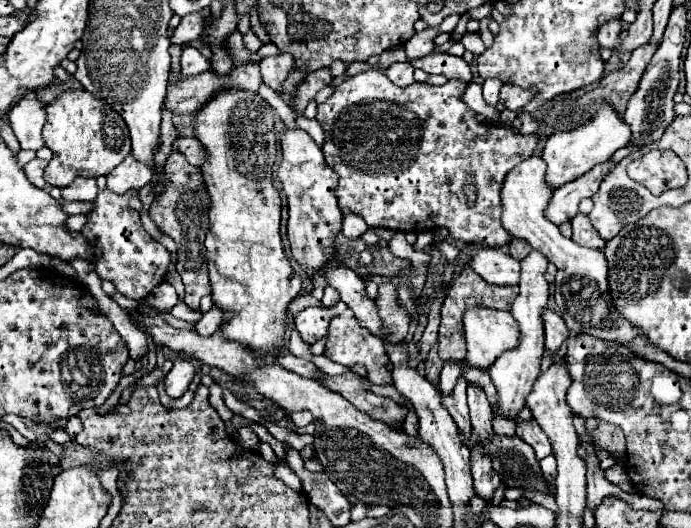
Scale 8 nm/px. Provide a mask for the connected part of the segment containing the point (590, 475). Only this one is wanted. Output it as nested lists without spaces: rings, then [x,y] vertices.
[[[575,418],[575,430],[579,432],[581,444],[587,450],[587,508],[591,512],[595,512],[595,508],[601,504],[601,500],[605,496],[619,496],[623,498],[625,492],[621,488],[617,488],[615,484],[607,482],[607,478],[603,476],[603,470],[599,468],[599,460],[595,456],[595,446],[591,444],[587,432],[585,432],[585,422],[581,418]]]

